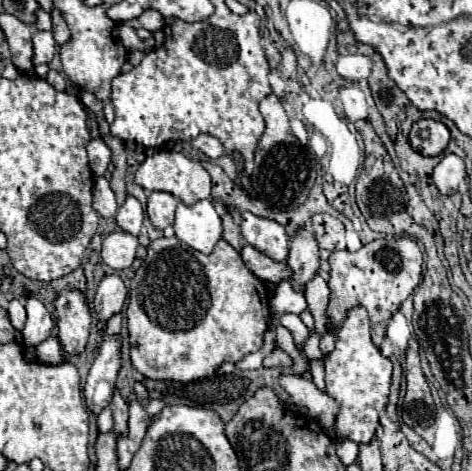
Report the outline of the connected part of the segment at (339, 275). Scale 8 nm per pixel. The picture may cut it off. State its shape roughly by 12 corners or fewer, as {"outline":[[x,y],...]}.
{"outline":[[409,236],[329,256],[327,316],[353,306],[381,346],[389,318],[421,280]]}

